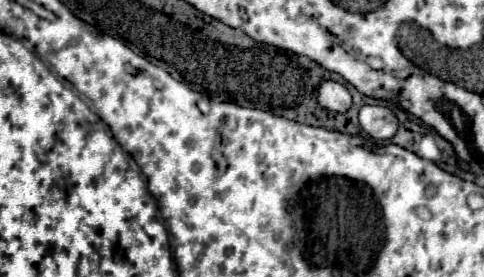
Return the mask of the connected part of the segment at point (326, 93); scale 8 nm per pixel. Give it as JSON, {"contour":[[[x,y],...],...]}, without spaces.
{"contour":[[[322,81],[318,85],[318,105],[336,113],[344,113],[352,105],[352,97],[348,89],[336,81]]]}

